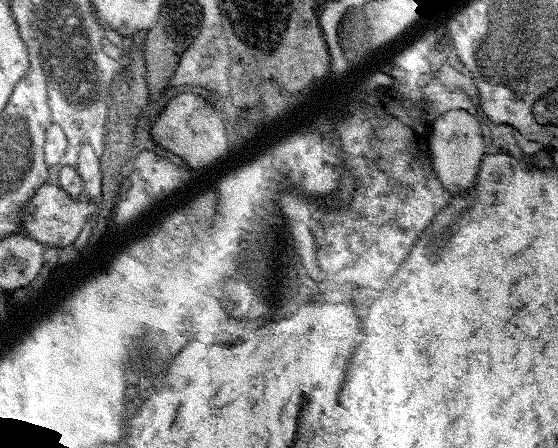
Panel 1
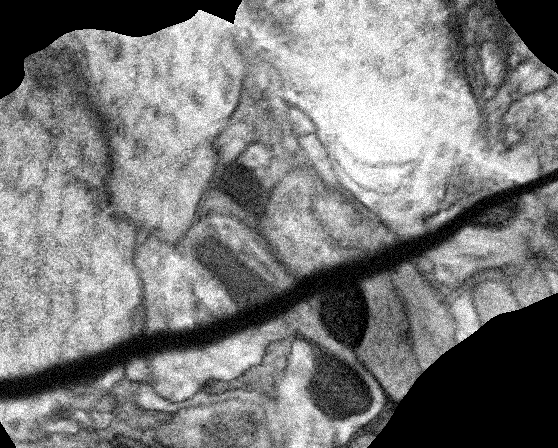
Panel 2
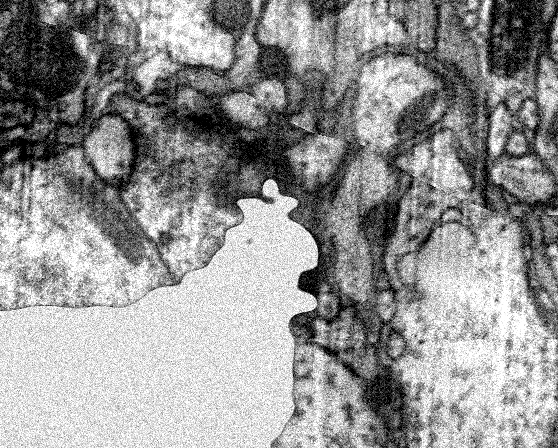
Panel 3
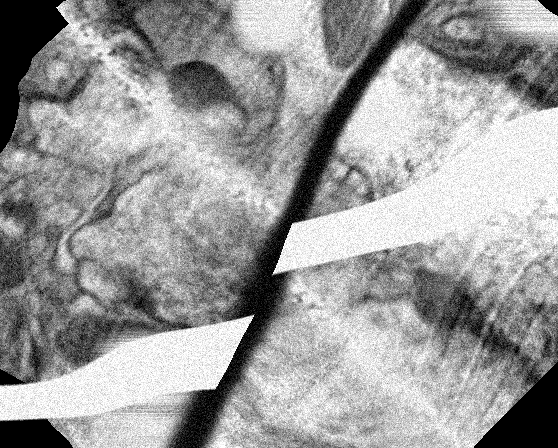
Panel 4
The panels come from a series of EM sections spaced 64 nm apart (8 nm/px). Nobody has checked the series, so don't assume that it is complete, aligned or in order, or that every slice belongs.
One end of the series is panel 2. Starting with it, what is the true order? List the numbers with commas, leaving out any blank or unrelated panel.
2, 4, 3, 1

